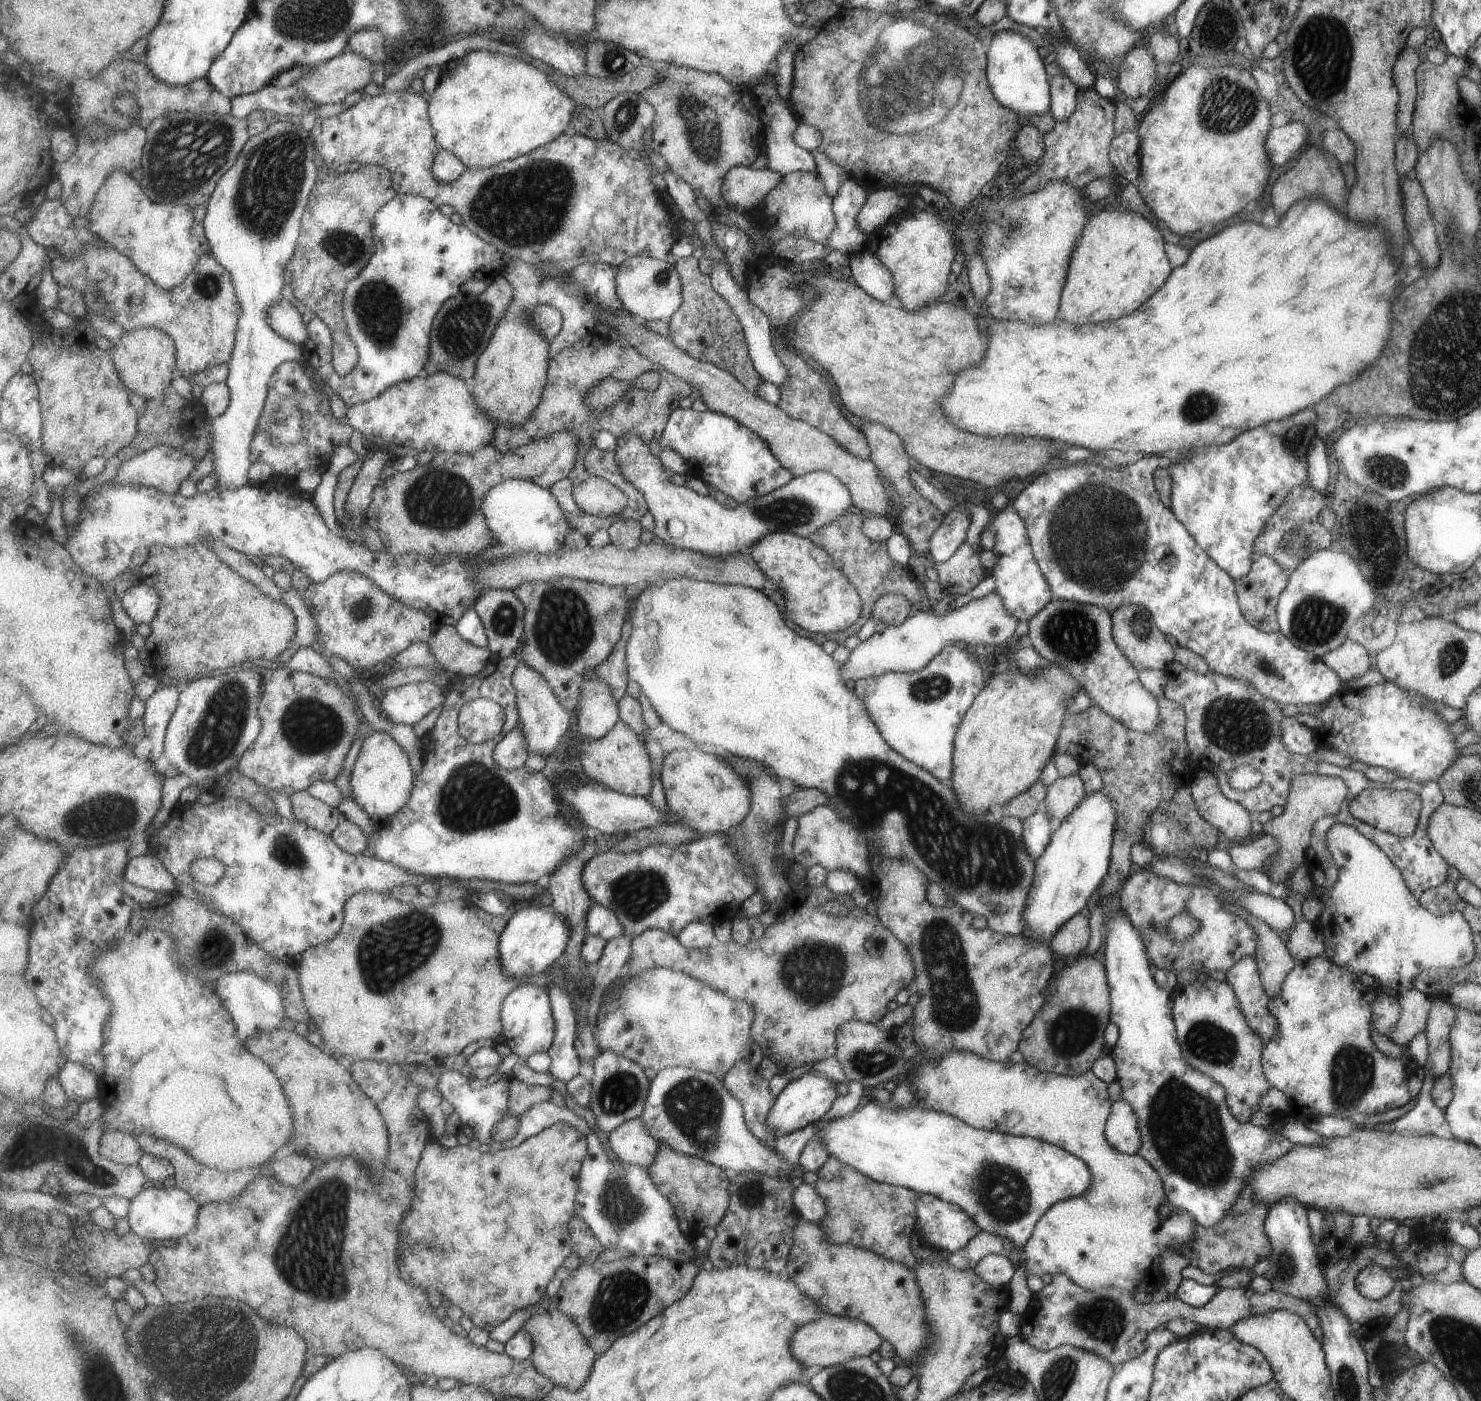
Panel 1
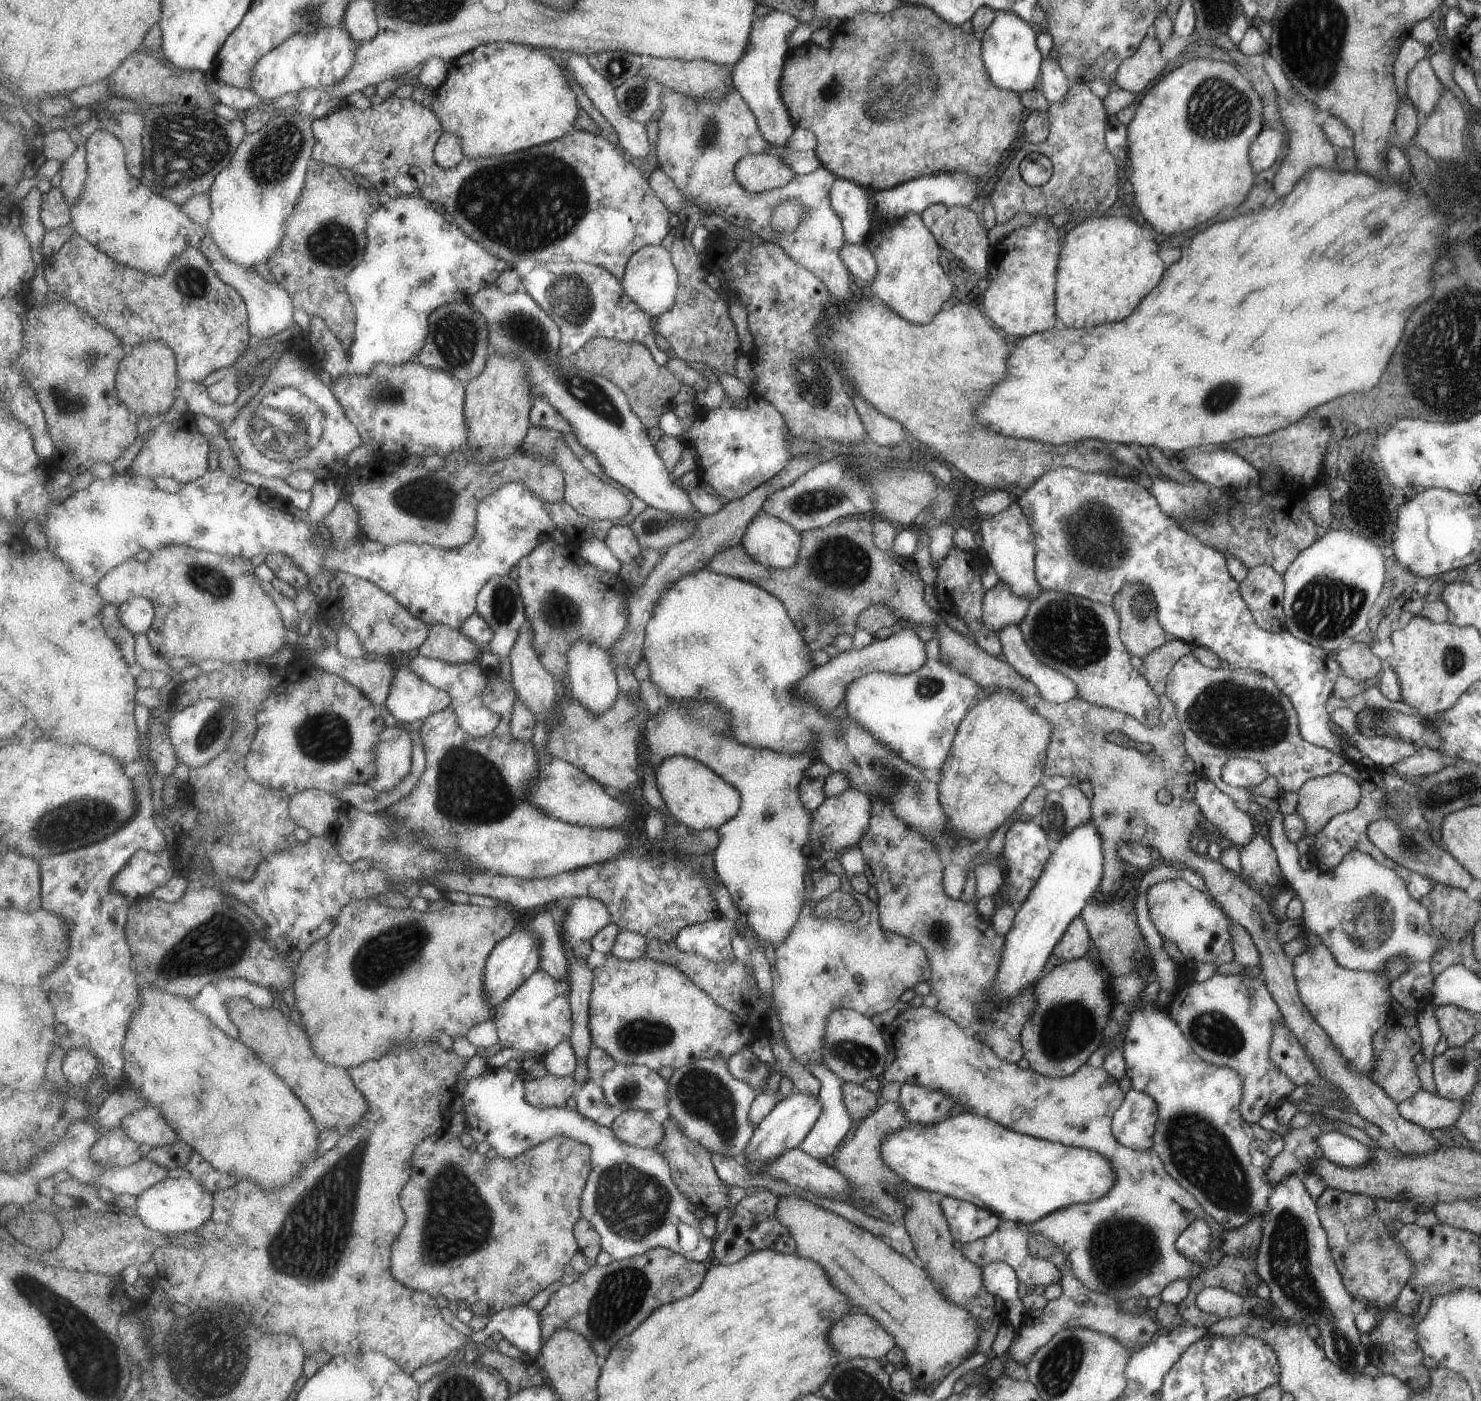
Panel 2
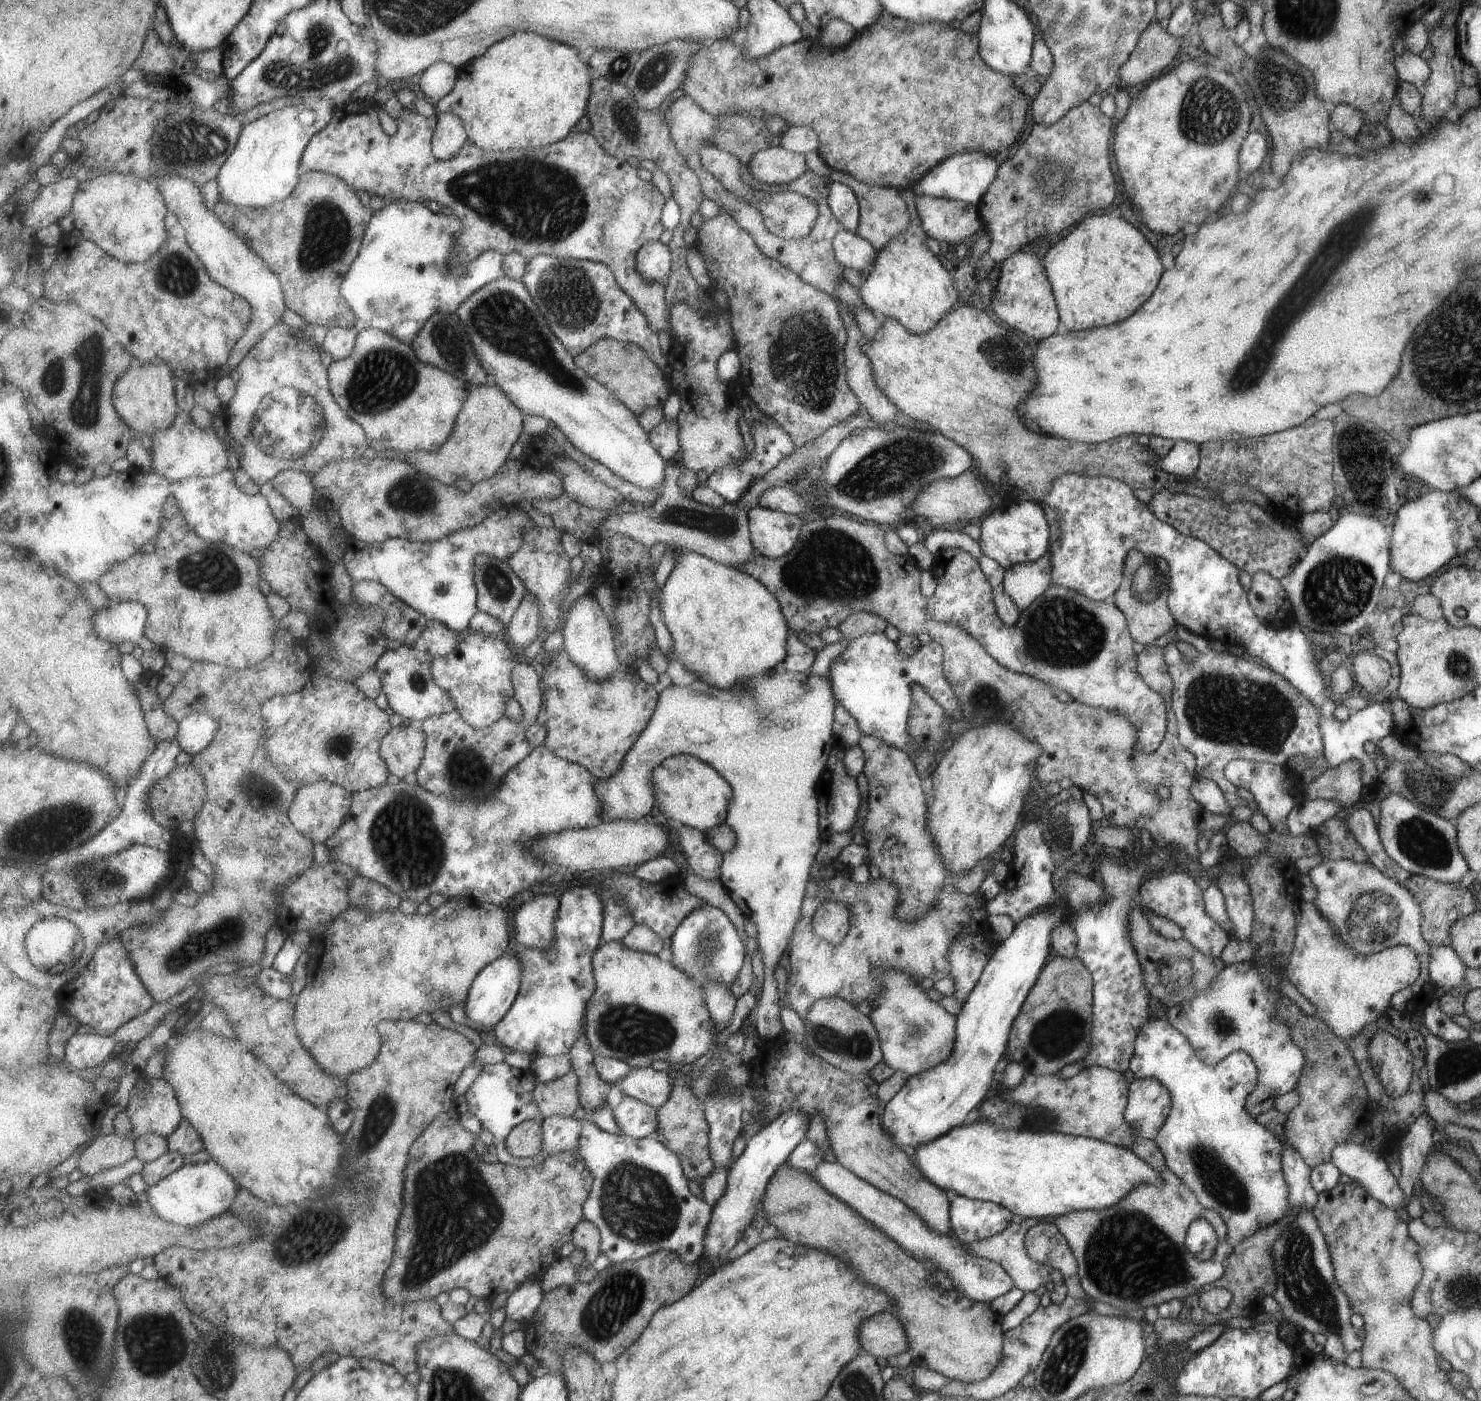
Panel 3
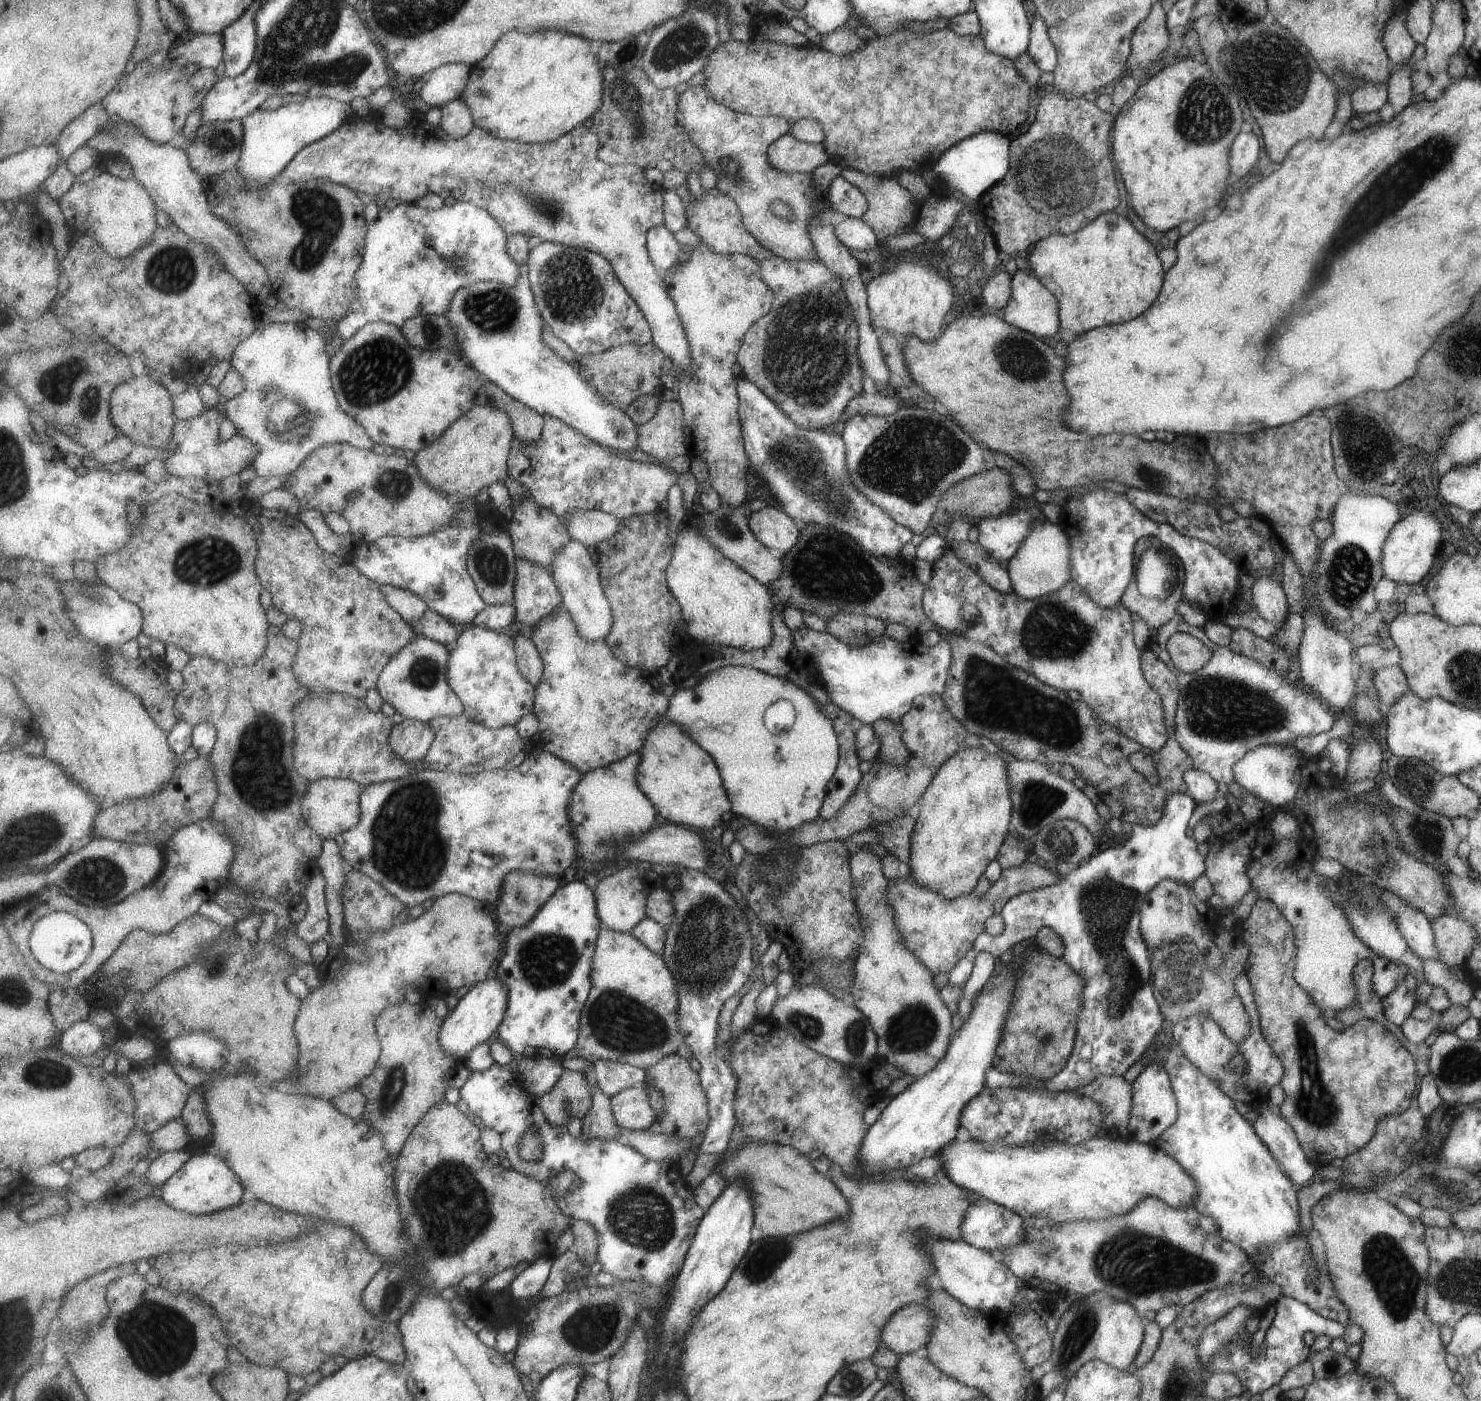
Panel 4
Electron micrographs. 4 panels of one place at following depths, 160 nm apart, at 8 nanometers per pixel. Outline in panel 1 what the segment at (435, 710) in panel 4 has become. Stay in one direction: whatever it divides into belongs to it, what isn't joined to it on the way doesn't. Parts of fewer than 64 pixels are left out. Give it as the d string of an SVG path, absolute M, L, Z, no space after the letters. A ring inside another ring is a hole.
M420 682L387 689L380 706L397 724L417 724L433 708L443 706L448 692L437 683Z

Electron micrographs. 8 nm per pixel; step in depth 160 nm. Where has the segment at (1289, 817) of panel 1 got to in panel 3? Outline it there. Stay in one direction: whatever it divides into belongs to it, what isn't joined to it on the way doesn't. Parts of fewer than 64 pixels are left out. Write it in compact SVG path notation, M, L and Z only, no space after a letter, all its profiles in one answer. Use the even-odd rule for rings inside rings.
M1349 759L1348 761L1343 761L1336 767L1326 768L1320 777L1307 783L1303 787L1303 798L1307 801L1315 799L1337 801L1343 808L1342 813L1345 813L1346 811L1351 810L1354 806L1358 806L1360 794L1364 786L1360 776L1360 762L1358 760Z

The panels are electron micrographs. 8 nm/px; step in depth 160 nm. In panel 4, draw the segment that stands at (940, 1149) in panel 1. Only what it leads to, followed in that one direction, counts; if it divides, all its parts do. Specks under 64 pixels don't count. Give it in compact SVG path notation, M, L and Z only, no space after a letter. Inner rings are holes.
M973 1138L965 1142L949 1140L937 1154L942 1161L941 1170L959 1188L977 1194L979 1199L1007 1207L1021 1219L1037 1217L1049 1223L1073 1220L1101 1221L1121 1216L1137 1206L1141 1198L1155 1196L1173 1208L1193 1207L1197 1186L1193 1178L1163 1150L1153 1145L1135 1143L1131 1140L1109 1138L1087 1138L1079 1144L1066 1144L1051 1140L1046 1144L1025 1144L1025 1146L995 1146Z

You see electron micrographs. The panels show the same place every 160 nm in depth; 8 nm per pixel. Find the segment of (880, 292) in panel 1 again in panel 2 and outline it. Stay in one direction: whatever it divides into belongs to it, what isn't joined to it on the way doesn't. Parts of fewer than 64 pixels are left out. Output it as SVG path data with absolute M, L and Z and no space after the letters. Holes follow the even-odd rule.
M844 243L841 245L839 257L849 275L852 274L863 282L871 282L874 278L876 262L867 244Z

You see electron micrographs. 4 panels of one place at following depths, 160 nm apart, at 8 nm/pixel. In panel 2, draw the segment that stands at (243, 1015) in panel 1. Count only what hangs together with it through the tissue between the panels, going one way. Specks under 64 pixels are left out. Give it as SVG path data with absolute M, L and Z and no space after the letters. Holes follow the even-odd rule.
M246 978L238 979L216 979L215 981L208 983L201 990L199 996L195 996L193 1004L195 1008L198 1008L202 1013L209 1015L213 1022L217 1023L226 1033L232 1035L233 1038L239 1040L240 1030L239 1027L233 1022L232 1017L228 1012L228 1002L234 998L242 998L251 1001L253 1004L259 1005L263 1008L271 1008L275 1004L275 998L273 998L274 991L265 985L251 982Z

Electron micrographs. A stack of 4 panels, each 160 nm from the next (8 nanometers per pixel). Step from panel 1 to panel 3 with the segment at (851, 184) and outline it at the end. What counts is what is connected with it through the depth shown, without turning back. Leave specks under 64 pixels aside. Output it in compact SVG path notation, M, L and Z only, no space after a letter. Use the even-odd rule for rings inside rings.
M831 182L828 188L828 207L840 221L842 228L856 232L860 218L860 205L851 187L839 182Z

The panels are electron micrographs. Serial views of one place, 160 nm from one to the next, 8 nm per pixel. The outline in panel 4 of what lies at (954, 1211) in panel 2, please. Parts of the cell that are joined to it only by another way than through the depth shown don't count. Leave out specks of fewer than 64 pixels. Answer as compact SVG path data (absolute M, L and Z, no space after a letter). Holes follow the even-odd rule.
M983 1199L967 1206L961 1222L961 1240L992 1255L1025 1240L1025 1220L1015 1211Z

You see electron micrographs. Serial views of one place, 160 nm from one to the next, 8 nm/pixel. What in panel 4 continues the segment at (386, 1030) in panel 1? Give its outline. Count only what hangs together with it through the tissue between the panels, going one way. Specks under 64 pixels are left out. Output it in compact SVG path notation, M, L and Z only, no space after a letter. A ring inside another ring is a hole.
M449 893L445 897L439 898L434 902L430 903L427 906L426 912L419 916L417 919L409 919L406 923L397 922L393 928L384 934L375 934L371 936L369 940L365 942L359 942L359 940L353 940L353 934L349 928L345 928L345 938L350 938L350 942L353 942L356 946L364 949L365 956L369 960L368 962L354 962L353 960L346 959L345 966L337 972L337 976L331 980L324 980L322 977L321 986L313 989L313 993L309 994L307 998L302 1000L301 1011L299 1016L297 1016L296 1025L294 1026L296 1036L301 1048L301 1058L299 1058L299 1064L297 1064L297 1070L295 1070L295 1076L293 1080L290 1080L290 1084L294 1085L301 1092L309 1092L309 1096L319 1097L323 1096L324 1099L331 1101L335 1096L343 1094L343 1092L348 1092L350 1089L356 1089L356 1087L361 1084L361 1080L368 1078L373 1070L377 1067L377 1062L380 1062L380 1057L382 1054L382 1043L380 1035L377 1031L376 1021L384 1013L387 1008L401 1004L401 1002L406 1001L406 988L407 986L414 988L414 990L419 991L422 997L443 997L453 990L459 990L462 986L472 985L482 982L489 978L489 973L491 968L496 967L497 962L500 960L500 954L504 950L504 940L503 934L499 933L499 921L497 920L497 910L494 909L494 906L489 904L489 902L479 902L479 900L474 900L469 897L458 893Z

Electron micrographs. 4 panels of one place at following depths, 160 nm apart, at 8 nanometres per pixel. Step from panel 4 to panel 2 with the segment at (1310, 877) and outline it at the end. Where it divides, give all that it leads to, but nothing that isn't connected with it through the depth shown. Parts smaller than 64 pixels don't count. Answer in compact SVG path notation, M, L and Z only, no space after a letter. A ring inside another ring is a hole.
M1300 926L1296 935L1304 937L1306 947L1293 958L1293 976L1300 999L1316 1023L1328 1034L1333 1046L1345 1057L1349 1068L1368 1077L1375 1059L1372 1036L1388 1020L1390 985L1410 964L1401 957L1393 957L1382 971L1349 970L1337 964L1332 951L1307 927Z

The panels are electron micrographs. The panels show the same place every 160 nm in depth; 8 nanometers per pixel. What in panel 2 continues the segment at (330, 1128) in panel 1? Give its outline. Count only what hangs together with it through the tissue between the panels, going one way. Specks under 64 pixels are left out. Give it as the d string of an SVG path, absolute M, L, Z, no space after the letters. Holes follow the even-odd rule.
M242 998L229 1001L228 1012L239 1027L239 1040L256 1050L259 1057L264 1058L274 1071L277 1070L289 1086L293 1086L293 1092L304 1102L321 1129L327 1126L348 1131L370 1109L368 1100L355 1086L349 1071L322 1061L306 1029L297 1026L289 1015L278 1008L263 1008Z

